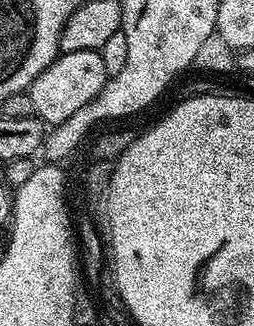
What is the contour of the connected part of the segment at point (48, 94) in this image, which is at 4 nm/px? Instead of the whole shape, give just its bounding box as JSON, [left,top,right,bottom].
[27,50,109,127]

